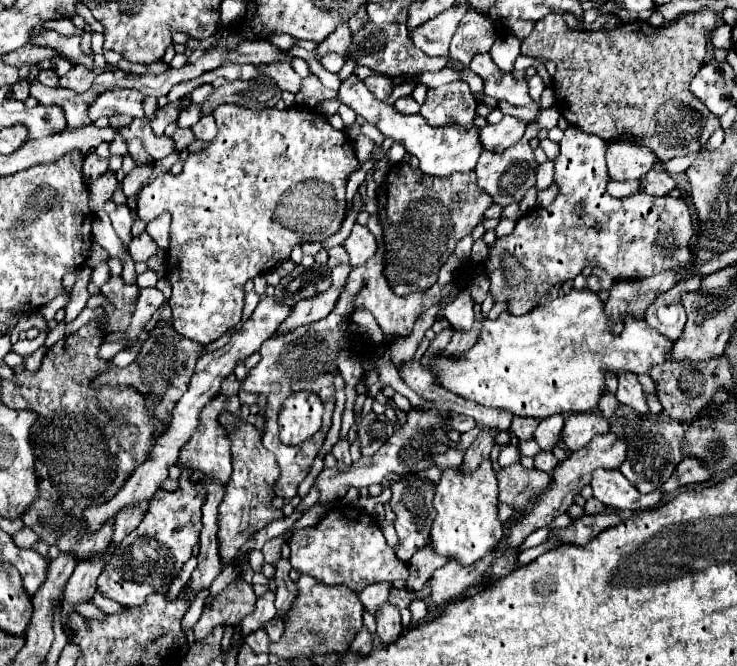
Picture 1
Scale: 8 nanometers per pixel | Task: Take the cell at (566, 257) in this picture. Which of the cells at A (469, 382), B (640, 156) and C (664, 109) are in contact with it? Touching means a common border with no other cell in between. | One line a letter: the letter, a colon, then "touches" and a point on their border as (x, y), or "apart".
A: touches (523, 313)
B: touches (605, 162)
C: touches (589, 133)

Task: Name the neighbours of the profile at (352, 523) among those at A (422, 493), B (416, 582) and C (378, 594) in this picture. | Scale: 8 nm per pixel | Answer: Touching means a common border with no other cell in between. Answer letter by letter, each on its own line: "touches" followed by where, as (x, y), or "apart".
A: touches (398, 558)
B: touches (408, 571)
C: touches (373, 582)

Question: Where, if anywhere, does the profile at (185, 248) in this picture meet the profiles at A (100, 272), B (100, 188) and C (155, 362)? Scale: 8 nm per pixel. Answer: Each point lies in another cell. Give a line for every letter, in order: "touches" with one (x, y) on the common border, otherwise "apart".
A: apart
B: apart
C: touches (183, 336)

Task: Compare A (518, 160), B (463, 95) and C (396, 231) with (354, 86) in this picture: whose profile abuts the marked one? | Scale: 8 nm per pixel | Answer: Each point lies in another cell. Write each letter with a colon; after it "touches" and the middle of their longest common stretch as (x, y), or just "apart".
A: touches (477, 160)
B: touches (443, 126)
C: touches (445, 175)

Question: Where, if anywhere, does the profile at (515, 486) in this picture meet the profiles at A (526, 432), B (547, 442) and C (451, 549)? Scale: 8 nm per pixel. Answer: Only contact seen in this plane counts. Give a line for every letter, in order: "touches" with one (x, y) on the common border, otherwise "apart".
A: apart
B: apart
C: touches (497, 486)

